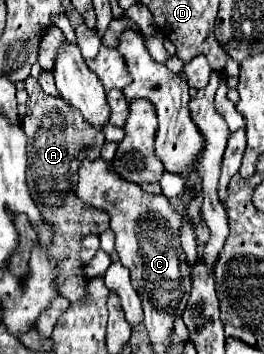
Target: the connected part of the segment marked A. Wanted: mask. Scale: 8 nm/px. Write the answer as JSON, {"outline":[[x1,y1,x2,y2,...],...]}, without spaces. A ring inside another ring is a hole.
{"outline":[[35,77,25,79,25,89,29,93,27,99,27,115,23,117,23,131,27,135,27,183,29,191,39,205,43,217,47,221,55,223,57,235,51,245,51,257,57,259,61,267,61,275,57,279,59,293,69,299,71,303,79,301,87,293,87,277,85,277,85,265,79,259,79,247,81,239,87,235,101,235,109,229,109,215,105,211,99,211,91,207,89,203,83,203,75,195,77,187,77,169,79,163,89,157,97,159,99,151,105,143,105,137,101,131,95,131,75,107,71,107,63,97,53,97,43,93,41,85]]}

